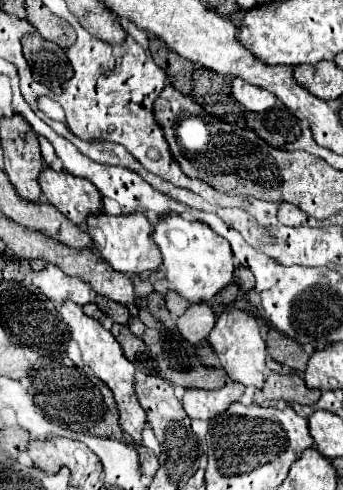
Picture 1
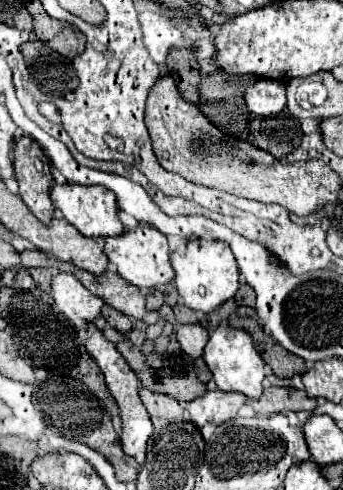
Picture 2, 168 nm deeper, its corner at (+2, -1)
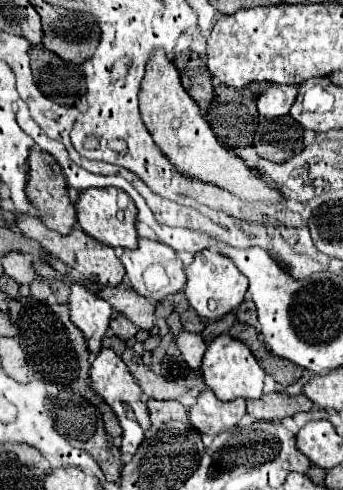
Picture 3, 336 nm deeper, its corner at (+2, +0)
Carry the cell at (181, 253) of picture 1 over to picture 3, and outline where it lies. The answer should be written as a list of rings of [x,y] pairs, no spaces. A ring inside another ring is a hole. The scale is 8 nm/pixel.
[[[213,251],[197,253],[193,263],[185,267],[185,275],[187,275],[187,287],[185,287],[187,301],[201,319],[217,321],[223,315],[235,311],[245,299],[247,279],[243,277],[241,271],[237,271],[233,261],[221,253],[213,253]]]

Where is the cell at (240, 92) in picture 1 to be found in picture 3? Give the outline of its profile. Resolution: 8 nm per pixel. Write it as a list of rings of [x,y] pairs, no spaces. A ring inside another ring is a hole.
[[[271,85],[257,99],[259,115],[263,115],[263,117],[283,117],[283,115],[287,115],[291,105],[297,99],[297,91],[299,91],[299,87],[277,87],[277,85]]]

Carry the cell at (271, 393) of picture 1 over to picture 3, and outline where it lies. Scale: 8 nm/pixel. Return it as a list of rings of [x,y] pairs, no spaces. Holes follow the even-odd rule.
[[[271,393],[271,395],[263,395],[257,401],[247,401],[247,411],[263,421],[275,421],[275,419],[283,419],[283,417],[291,417],[299,411],[309,411],[313,407],[313,403],[305,397],[305,395],[297,395],[291,397],[287,393]]]

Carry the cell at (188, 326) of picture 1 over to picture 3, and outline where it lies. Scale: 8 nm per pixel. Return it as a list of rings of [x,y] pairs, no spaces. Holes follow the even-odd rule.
[[[181,331],[177,337],[177,347],[185,359],[185,363],[189,365],[189,369],[199,369],[201,367],[201,359],[205,355],[205,341],[199,333],[189,333],[189,331]]]

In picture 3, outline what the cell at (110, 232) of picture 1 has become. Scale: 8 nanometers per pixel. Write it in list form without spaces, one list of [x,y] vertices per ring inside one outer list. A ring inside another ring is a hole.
[[[139,239],[139,247],[135,251],[129,251],[129,249],[123,251],[121,263],[123,263],[125,271],[127,271],[127,277],[129,277],[131,285],[133,285],[133,289],[139,295],[147,297],[147,299],[159,301],[159,299],[165,299],[165,297],[185,289],[187,277],[183,273],[183,263],[177,257],[177,253],[165,243],[151,241],[151,239]]]

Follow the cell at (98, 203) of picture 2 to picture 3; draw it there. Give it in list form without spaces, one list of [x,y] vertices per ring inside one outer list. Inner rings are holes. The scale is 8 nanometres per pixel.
[[[107,187],[107,189],[87,189],[79,195],[77,203],[77,223],[79,227],[95,237],[97,241],[109,245],[109,247],[121,247],[121,249],[137,249],[137,227],[135,227],[135,221],[137,221],[137,207],[133,203],[133,199],[121,191],[121,189],[115,189],[115,187]]]

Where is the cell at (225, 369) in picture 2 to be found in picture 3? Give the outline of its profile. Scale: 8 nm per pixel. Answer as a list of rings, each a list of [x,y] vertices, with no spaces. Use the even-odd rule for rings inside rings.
[[[219,335],[217,339],[211,341],[211,345],[207,347],[205,357],[203,357],[201,373],[203,373],[205,385],[221,401],[233,401],[237,397],[243,397],[243,399],[259,399],[263,395],[265,371],[259,367],[257,359],[247,349],[247,345],[243,345],[241,341],[237,341],[237,339],[229,337],[229,335]]]

